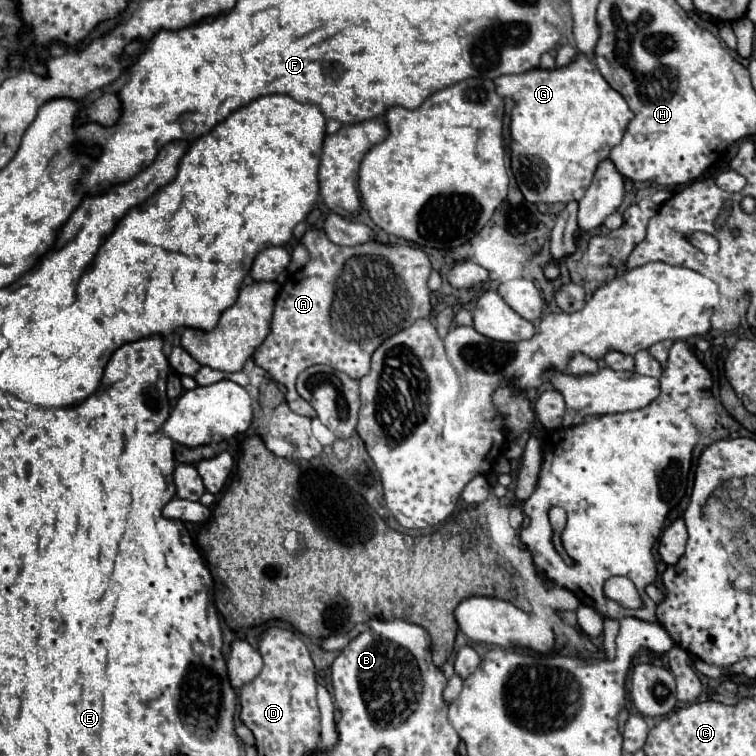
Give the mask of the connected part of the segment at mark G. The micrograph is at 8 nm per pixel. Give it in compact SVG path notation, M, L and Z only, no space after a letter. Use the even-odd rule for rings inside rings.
M585 57L577 59L561 69L531 69L519 75L501 75L495 79L497 89L515 91L515 107L511 111L511 169L517 177L519 189L529 203L569 203L579 201L591 185L595 167L609 157L609 151L621 141L627 123L633 119L633 111L625 99L609 87L599 69Z

